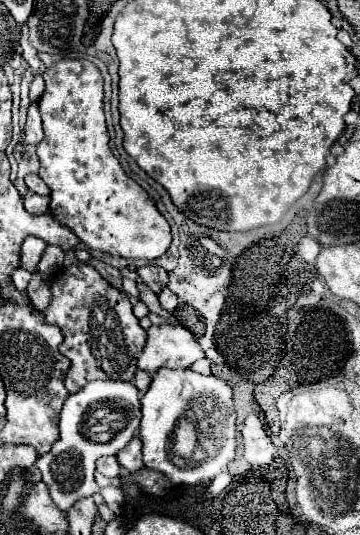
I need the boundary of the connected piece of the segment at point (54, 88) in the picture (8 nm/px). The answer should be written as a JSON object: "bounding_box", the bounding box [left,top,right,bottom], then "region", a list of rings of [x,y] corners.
{"bounding_box":[37,59,171,259],"region":[[[61,59],[45,73],[45,91],[39,99],[45,137],[37,145],[41,161],[39,177],[51,189],[51,215],[67,225],[79,241],[93,251],[103,251],[113,257],[125,259],[157,259],[171,245],[171,229],[165,217],[157,211],[149,193],[125,175],[119,161],[109,149],[109,133],[103,115],[103,77],[93,61],[87,59]]]}

